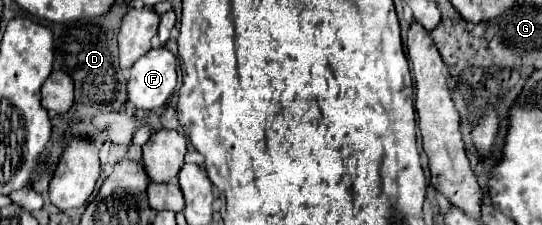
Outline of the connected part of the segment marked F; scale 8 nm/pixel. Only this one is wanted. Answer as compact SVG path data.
M164 46L152 48L130 68L128 100L138 110L156 110L176 88L176 58Z

